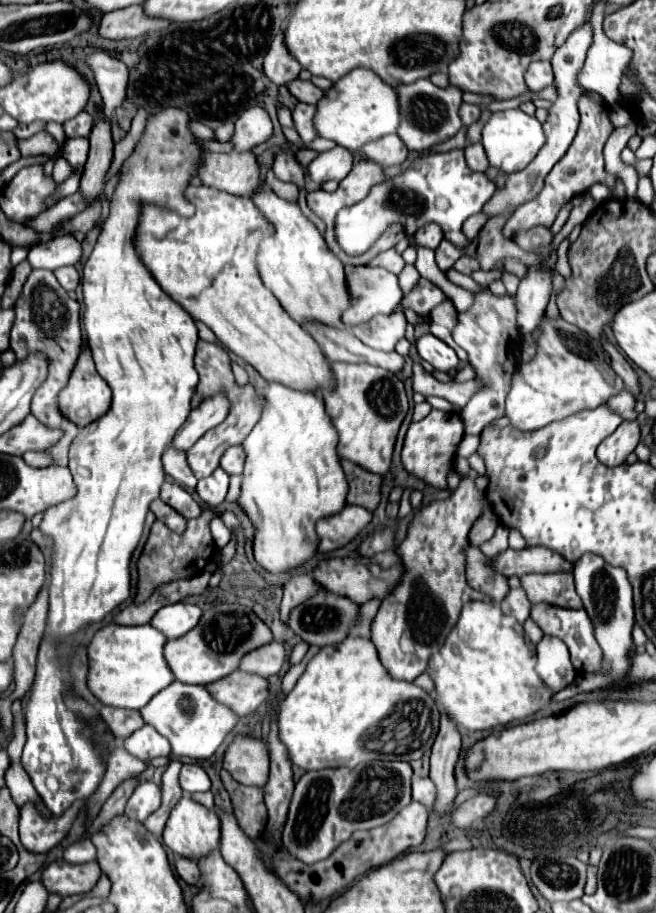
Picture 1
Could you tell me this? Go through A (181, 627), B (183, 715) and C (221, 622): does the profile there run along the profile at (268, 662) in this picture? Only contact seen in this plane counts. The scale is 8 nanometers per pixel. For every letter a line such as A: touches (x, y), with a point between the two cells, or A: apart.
A: apart
B: apart
C: touches (253, 650)

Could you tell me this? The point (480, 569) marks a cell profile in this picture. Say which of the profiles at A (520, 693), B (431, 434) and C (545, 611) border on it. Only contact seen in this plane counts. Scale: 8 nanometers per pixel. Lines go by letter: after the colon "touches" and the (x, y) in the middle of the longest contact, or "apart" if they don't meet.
A: touches (493, 601)
B: apart
C: apart

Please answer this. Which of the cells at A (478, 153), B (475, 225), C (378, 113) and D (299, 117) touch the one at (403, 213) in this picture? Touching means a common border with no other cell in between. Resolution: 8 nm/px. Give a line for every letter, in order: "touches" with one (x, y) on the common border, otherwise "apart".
A: touches (467, 163)
B: touches (464, 222)
C: apart
D: apart

